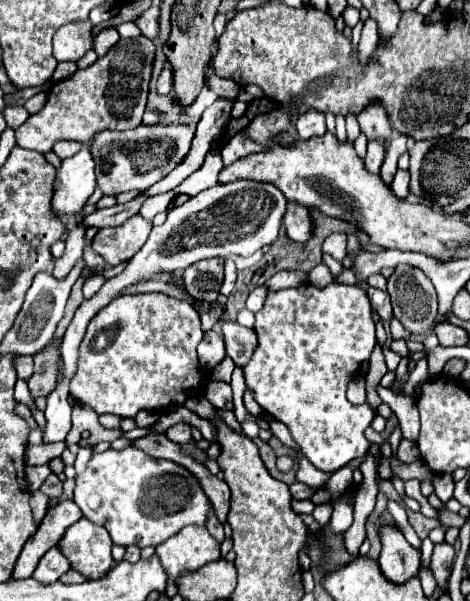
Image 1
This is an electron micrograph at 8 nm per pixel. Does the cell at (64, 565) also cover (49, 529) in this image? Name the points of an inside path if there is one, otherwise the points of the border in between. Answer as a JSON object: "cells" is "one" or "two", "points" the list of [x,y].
{"cells":"two","points":[[33,577],[42,556],[50,548],[59,544]]}

